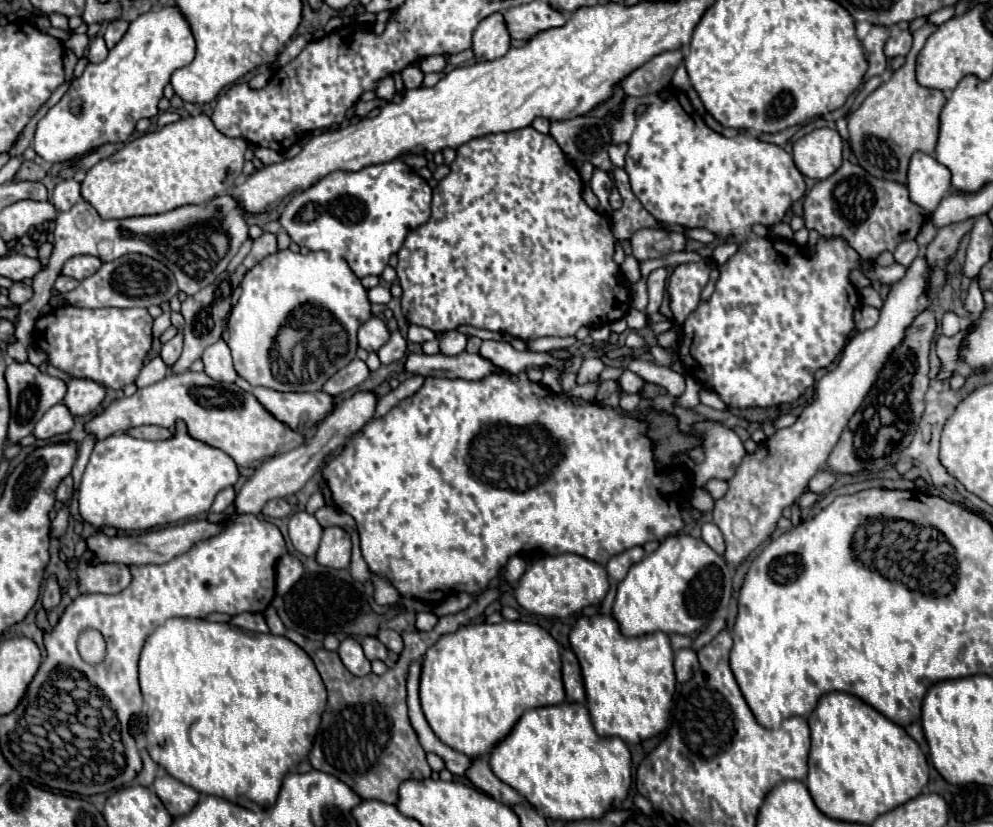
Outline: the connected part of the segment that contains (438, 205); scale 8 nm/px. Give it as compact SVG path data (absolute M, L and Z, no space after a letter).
M527 126L513 132L499 132L475 138L467 144L463 144L457 150L457 158L451 164L451 174L445 176L439 186L433 190L433 214L427 224L415 228L403 248L399 250L397 258L397 276L399 284L403 288L401 296L401 308L405 318L411 324L431 328L433 332L447 332L455 330L459 326L473 326L483 328L491 332L505 332L511 336L517 336L521 340L535 340L539 336L571 336L581 326L601 326L609 324L613 320L619 320L629 310L629 288L619 280L619 268L613 262L613 248L615 240L611 234L609 218L591 210L583 198L581 198L581 176L571 164L571 160L563 154L563 150L553 142L551 136L537 132L535 128Z

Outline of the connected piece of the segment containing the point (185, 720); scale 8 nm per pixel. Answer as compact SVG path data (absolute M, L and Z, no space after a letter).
M171 618L163 626L159 626L145 642L139 658L139 684L143 692L143 706L146 706L146 713L142 712L147 720L147 752L149 756L167 770L173 778L181 780L183 784L195 788L201 794L211 794L225 798L233 804L239 804L243 808L251 810L263 810L275 804L281 780L283 776L299 762L299 754L309 754L315 732L321 722L321 714L325 710L327 692L323 686L323 680L313 664L313 660L289 638L285 636L273 636L273 634L257 634L247 632L241 628L235 628L231 624L217 624L207 622L199 618Z

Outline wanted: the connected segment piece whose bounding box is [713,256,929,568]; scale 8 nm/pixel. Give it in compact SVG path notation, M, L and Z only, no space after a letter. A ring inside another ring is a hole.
M919 256L909 266L905 278L891 286L891 292L883 302L879 322L865 332L853 334L841 358L817 382L815 400L803 408L795 424L775 430L775 434L759 444L755 452L745 454L735 476L729 480L727 494L717 500L713 508L713 520L725 538L723 556L735 568L739 568L743 560L775 532L783 510L789 508L807 490L809 478L825 468L825 458L829 458L837 438L877 380L877 374L883 368L887 356L903 340L903 332L913 322L913 318L925 306L929 306L925 296L927 270L929 268L925 258Z

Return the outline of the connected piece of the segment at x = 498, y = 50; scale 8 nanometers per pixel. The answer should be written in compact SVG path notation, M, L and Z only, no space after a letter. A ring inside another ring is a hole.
M501 12L485 18L473 32L473 52L477 60L495 60L507 54L511 38Z

